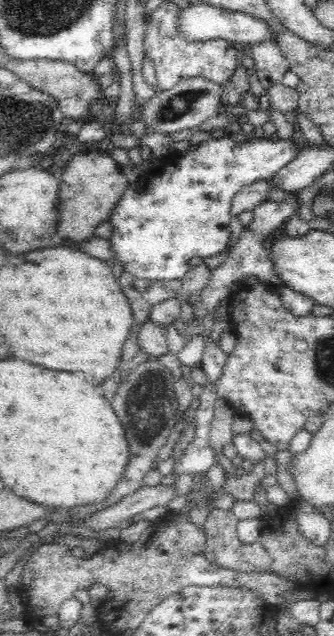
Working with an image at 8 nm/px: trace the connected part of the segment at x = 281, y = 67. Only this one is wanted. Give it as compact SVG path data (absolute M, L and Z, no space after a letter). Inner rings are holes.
M275 42L249 43L249 55L255 62L260 85L269 89L282 82L283 75L290 70L290 64Z

